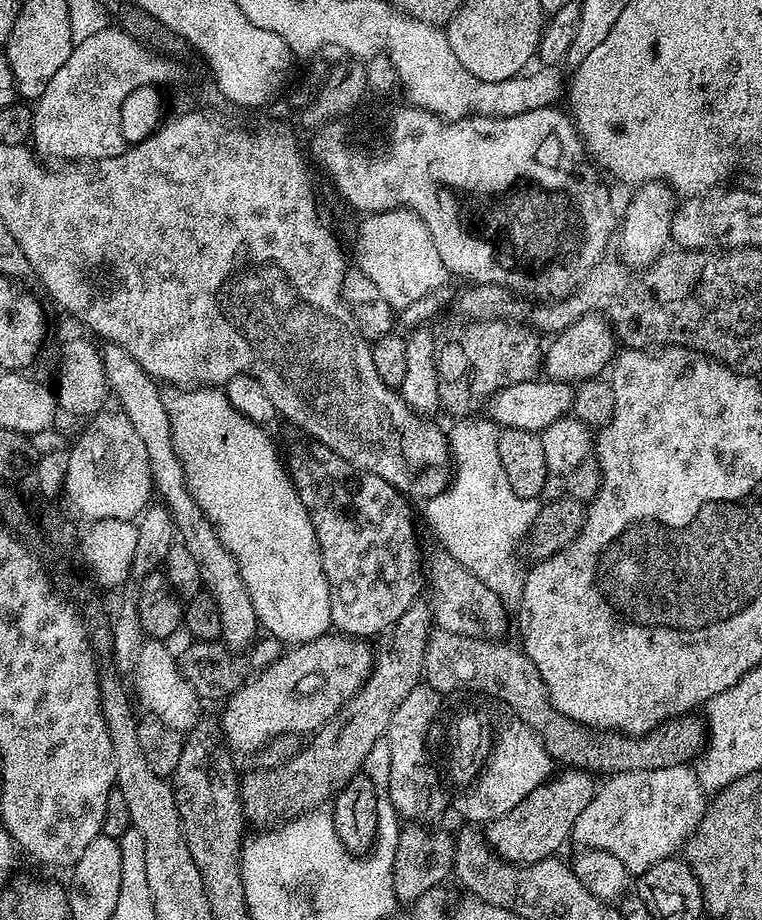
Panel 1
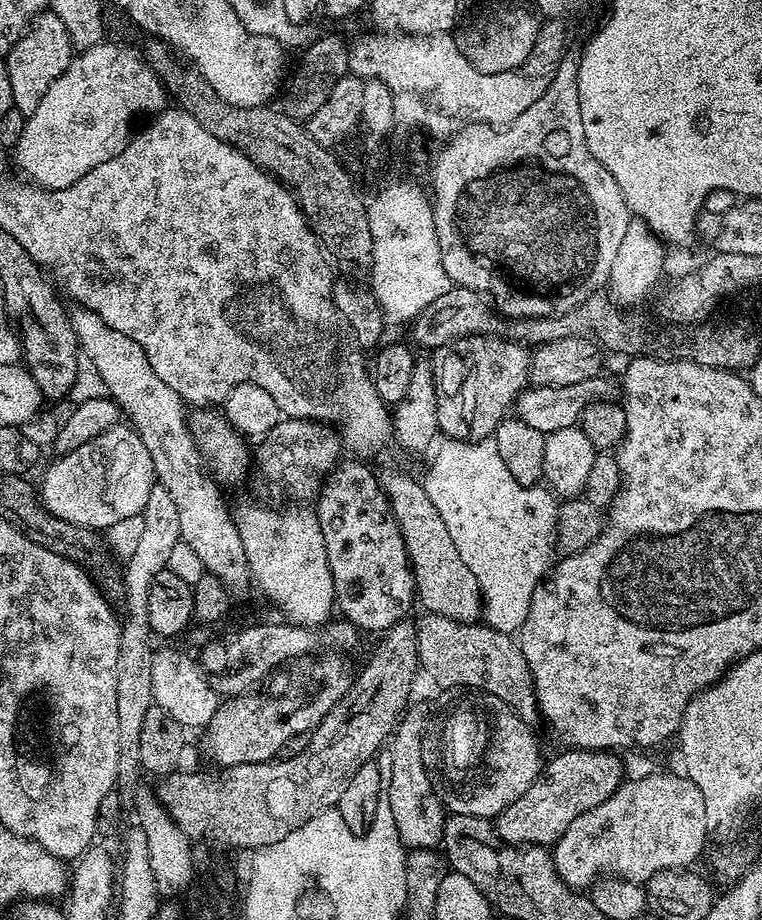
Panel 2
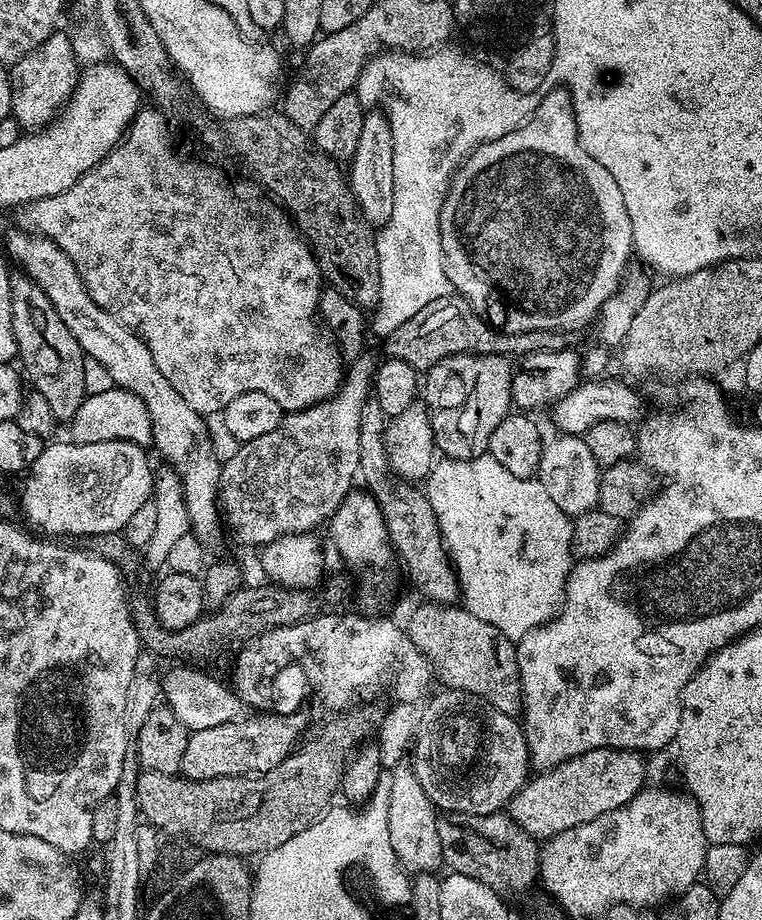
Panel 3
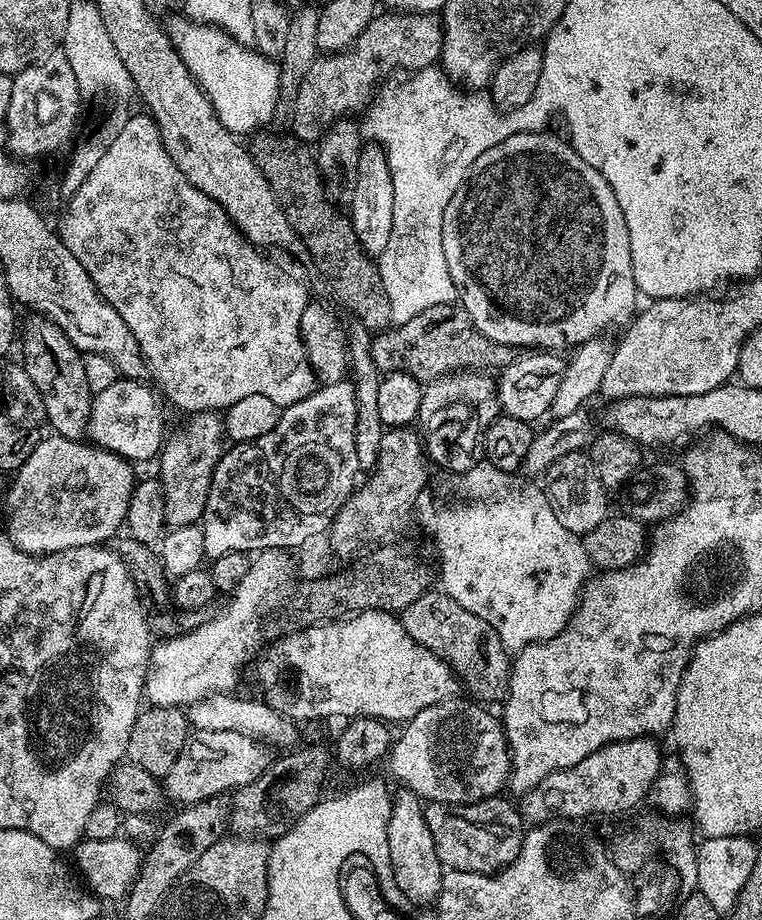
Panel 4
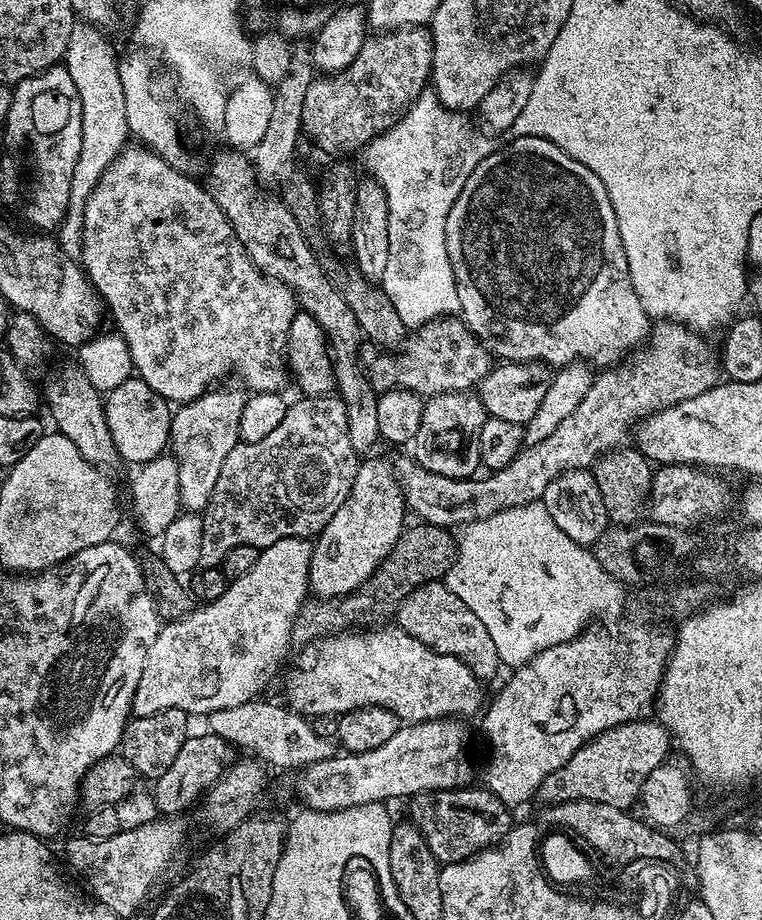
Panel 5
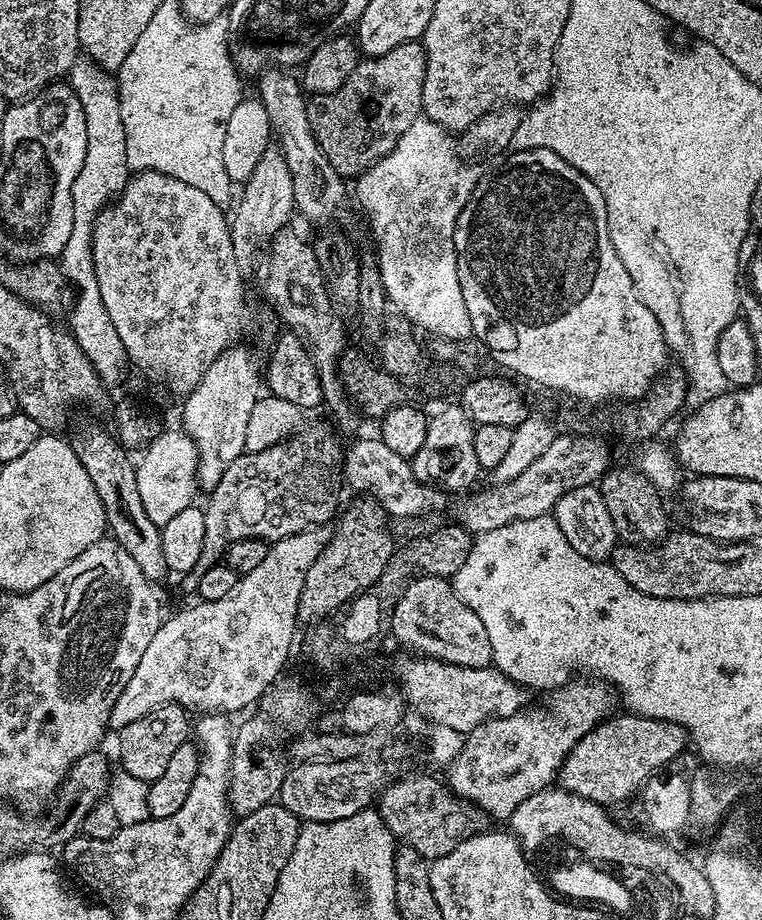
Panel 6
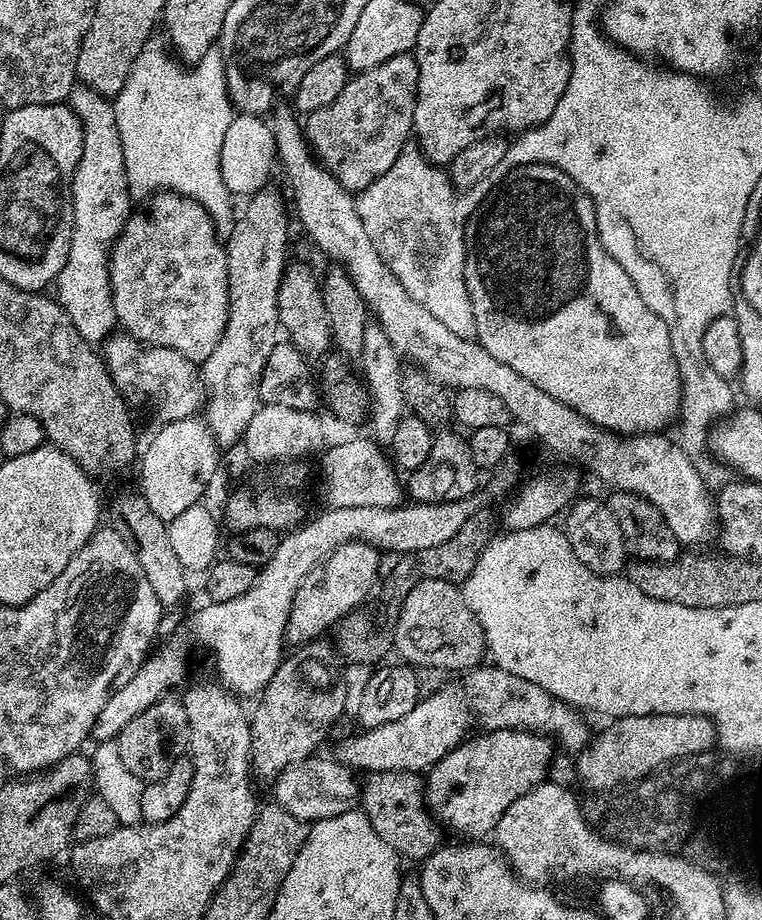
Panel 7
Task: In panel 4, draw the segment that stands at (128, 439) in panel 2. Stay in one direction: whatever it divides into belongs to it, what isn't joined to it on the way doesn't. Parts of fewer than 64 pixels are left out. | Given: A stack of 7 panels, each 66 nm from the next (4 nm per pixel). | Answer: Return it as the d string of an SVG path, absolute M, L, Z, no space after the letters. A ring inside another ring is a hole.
M48 434L41 439L38 446L34 446L34 454L30 454L30 458L18 469L11 477L12 485L8 488L8 497L4 500L4 516L8 519L6 531L8 537L17 544L24 552L28 552L31 556L45 556L48 552L61 552L62 550L70 550L78 546L97 546L103 545L105 542L111 541L112 537L117 535L125 527L128 519L128 507L130 506L130 498L132 490L138 483L138 477L132 473L133 465L119 454L110 452L105 448L93 446L88 442L78 440L67 440L64 436Z

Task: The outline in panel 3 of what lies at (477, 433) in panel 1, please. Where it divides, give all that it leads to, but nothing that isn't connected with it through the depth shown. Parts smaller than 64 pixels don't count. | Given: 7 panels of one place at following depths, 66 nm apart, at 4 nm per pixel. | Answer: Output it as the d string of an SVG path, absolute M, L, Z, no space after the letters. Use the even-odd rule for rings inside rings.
M487 454L473 460L449 460L440 458L433 463L432 473L426 481L426 495L430 506L436 515L436 521L440 527L440 533L444 539L444 549L448 552L448 559L452 561L452 567L456 571L456 580L460 583L460 595L463 607L468 609L474 618L482 618L493 624L506 638L513 642L520 640L531 628L537 628L551 620L560 611L560 605L564 603L564 587L568 576L572 573L574 557L572 554L572 525L573 521L550 498L546 486L538 478L514 478L510 470L505 470L499 462Z

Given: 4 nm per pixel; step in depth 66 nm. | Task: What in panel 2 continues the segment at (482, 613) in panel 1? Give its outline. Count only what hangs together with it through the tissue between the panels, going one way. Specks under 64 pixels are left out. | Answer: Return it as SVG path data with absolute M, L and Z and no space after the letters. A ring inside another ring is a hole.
M396 468L379 469L380 489L388 496L388 505L392 508L394 518L400 527L402 542L406 546L408 566L416 583L416 600L424 607L425 613L433 612L439 616L475 624L482 616L480 587L466 570L462 558L454 550L454 542L446 531L446 522L442 522L430 494L426 494L423 483L412 476L406 476Z

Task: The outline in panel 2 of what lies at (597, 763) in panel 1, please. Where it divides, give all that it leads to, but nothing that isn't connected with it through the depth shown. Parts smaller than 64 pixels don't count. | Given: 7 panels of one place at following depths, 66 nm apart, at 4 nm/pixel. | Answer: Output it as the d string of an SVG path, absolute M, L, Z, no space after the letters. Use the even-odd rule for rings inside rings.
M433 612L421 615L421 617L421 620L415 621L415 626L416 649L423 675L425 672L438 687L444 688L440 690L475 690L490 694L501 700L518 718L522 718L522 722L530 726L541 723L542 717L536 701L530 666L526 666L526 658L522 654L519 643L509 633L494 630L489 624L483 622L475 624L454 622Z

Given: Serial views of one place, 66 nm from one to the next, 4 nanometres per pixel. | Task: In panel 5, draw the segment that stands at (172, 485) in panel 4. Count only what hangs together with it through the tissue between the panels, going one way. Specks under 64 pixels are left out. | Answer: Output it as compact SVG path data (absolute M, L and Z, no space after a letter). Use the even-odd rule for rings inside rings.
M213 387L189 404L179 405L172 413L169 430L170 452L175 456L178 466L180 506L184 512L200 514L204 511L207 500L217 485L226 454L241 441L240 423L246 396L243 391L235 392L232 388L224 387Z

